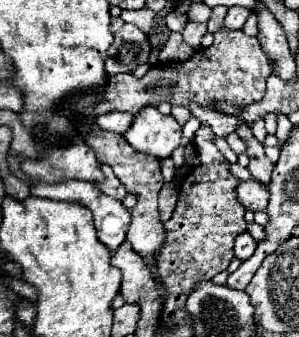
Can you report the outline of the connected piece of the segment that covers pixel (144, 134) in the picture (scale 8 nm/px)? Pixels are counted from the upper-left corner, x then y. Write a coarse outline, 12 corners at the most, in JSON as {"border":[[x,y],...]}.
{"border":[[145,106],[123,136],[163,160],[181,144],[181,124]]}

